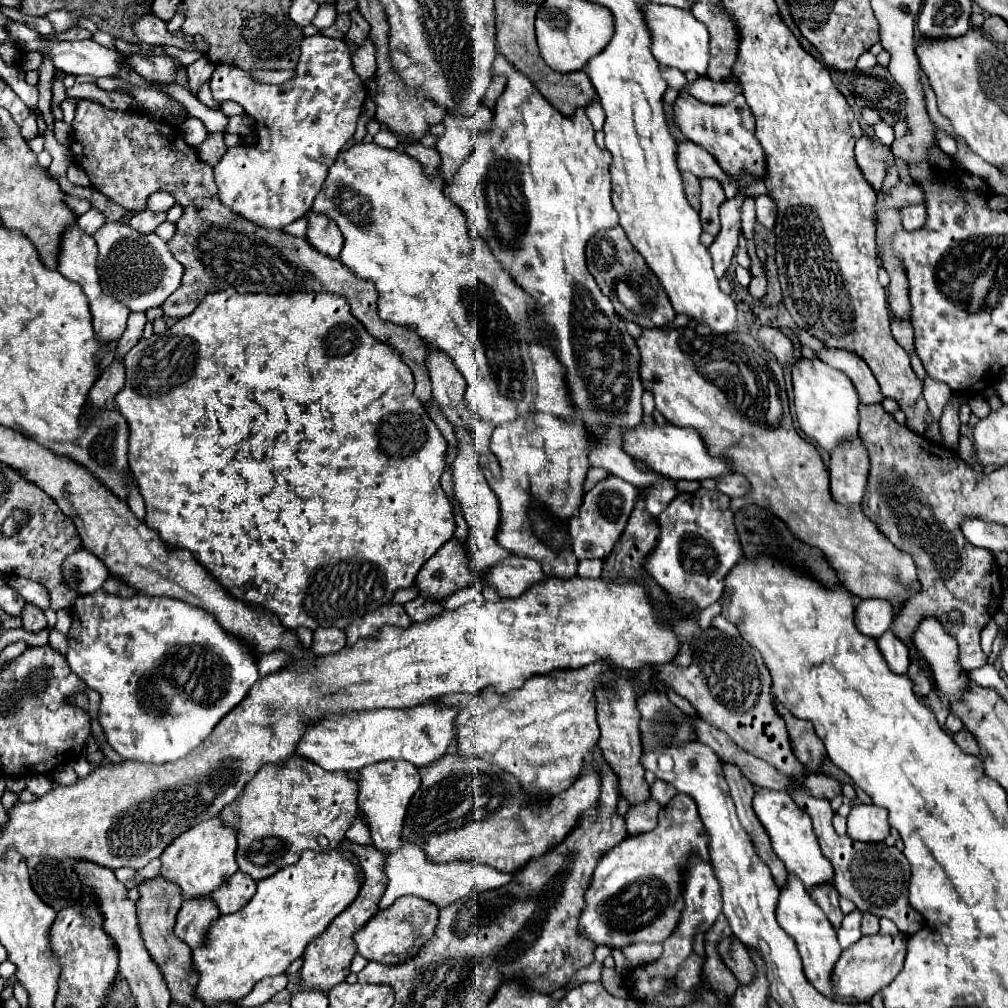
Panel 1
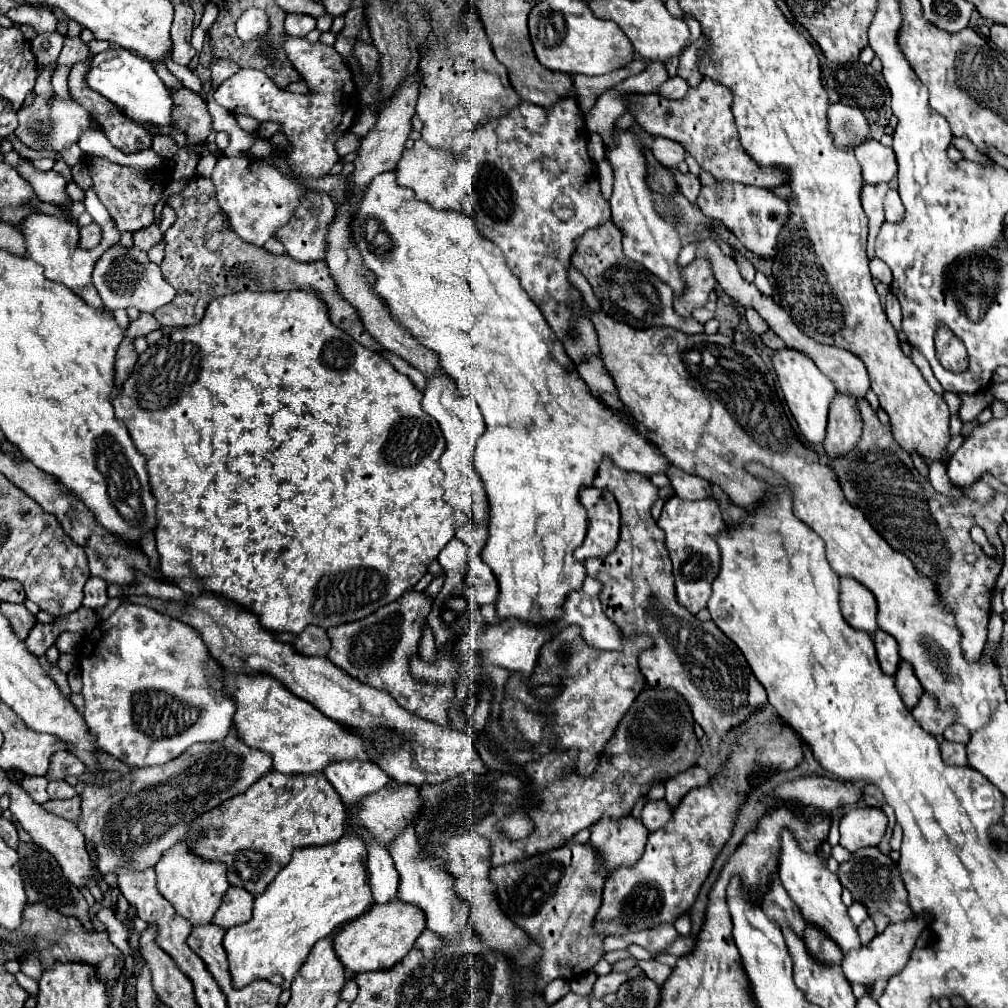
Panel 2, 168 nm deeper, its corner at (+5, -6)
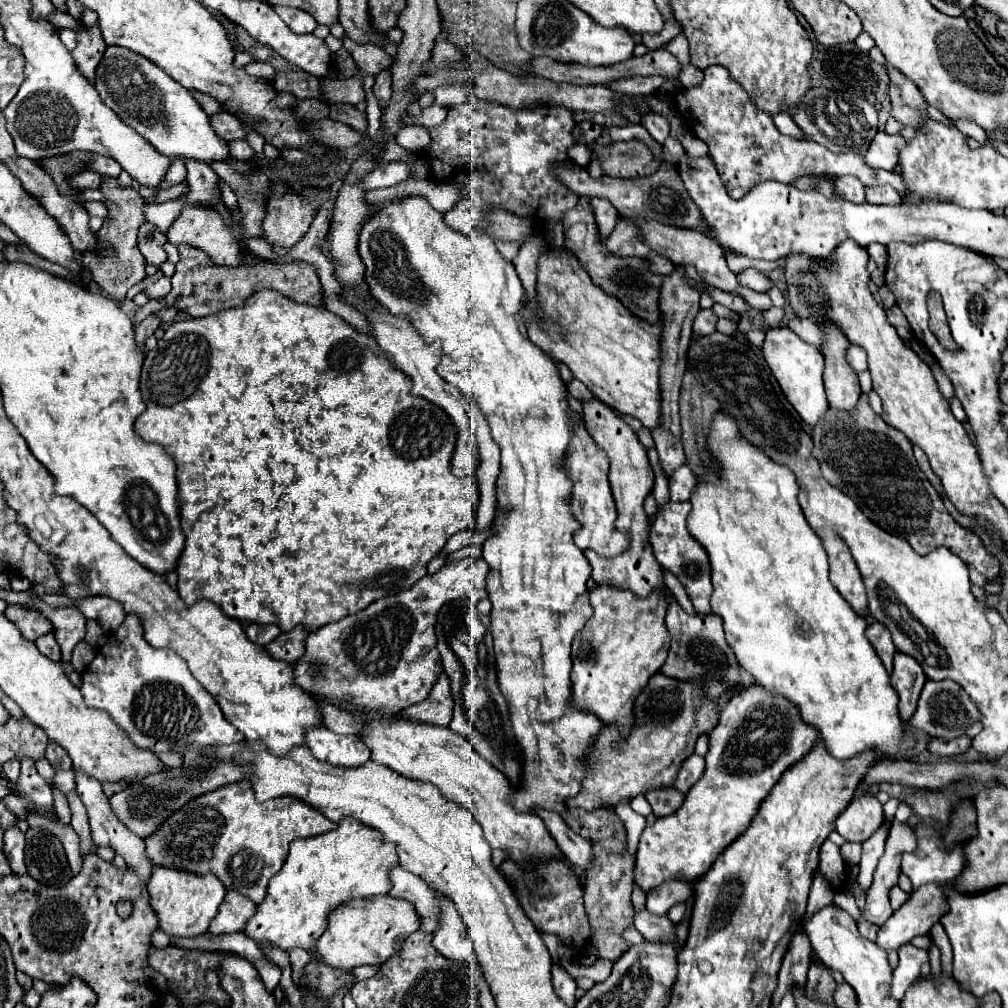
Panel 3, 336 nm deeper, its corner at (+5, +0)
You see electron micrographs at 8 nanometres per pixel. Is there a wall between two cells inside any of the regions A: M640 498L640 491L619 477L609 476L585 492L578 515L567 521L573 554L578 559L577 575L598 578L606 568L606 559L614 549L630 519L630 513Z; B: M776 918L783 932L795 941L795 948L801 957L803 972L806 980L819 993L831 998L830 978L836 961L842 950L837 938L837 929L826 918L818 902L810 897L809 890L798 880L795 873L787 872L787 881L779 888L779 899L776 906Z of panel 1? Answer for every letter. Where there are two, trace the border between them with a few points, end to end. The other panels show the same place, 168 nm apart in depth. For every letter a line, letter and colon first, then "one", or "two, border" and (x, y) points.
A: two, border (605, 560), (602, 558), (591, 558), (578, 562)
B: one

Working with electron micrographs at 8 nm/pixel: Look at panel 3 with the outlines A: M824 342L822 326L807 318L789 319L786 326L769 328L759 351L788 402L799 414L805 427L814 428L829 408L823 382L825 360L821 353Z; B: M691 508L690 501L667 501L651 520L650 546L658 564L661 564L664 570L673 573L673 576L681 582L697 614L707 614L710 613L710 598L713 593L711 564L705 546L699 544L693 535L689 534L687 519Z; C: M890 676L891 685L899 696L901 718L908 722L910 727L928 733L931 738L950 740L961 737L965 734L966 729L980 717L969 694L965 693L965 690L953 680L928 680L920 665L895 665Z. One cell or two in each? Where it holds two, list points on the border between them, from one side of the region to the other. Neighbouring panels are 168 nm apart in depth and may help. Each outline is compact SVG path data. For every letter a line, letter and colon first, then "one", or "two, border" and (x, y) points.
A: two, border (786, 327), (790, 328), (803, 340), (814, 344), (820, 350)
B: one
C: two, border (927, 679), (923, 683), (917, 704), (908, 721)

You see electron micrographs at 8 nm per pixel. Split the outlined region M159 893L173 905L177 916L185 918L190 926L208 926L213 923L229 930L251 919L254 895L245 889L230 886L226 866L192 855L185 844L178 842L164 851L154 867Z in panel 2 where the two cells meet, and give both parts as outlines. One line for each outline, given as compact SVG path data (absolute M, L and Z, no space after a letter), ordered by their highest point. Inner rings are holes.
M178 842L164 851L154 867L159 893L173 905L177 916L185 918L190 926L208 926L221 906L223 895L229 890L226 866L192 855L185 844Z
M229 886L223 895L221 906L213 916L212 923L222 929L229 930L251 919L254 907L254 895L245 889Z

